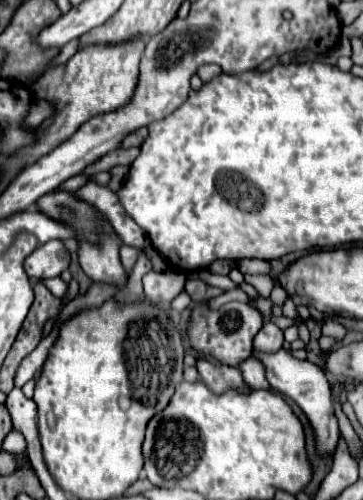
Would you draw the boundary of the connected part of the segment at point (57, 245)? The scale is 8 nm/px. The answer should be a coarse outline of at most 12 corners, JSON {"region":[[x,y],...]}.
{"region":[[48,241],[26,257],[30,277],[58,277],[70,265],[62,241]]}

